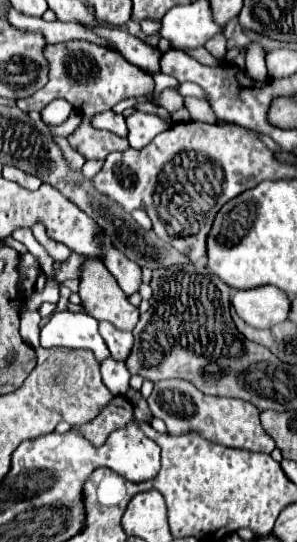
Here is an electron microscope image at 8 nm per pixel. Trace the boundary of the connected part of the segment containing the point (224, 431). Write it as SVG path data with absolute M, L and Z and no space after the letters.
M166 379L154 385L152 395L146 399L154 417L162 419L168 427L170 435L196 433L212 443L220 443L224 447L238 447L246 451L272 453L274 439L260 425L260 411L242 399L228 397L212 397L198 391L190 381L184 379Z

